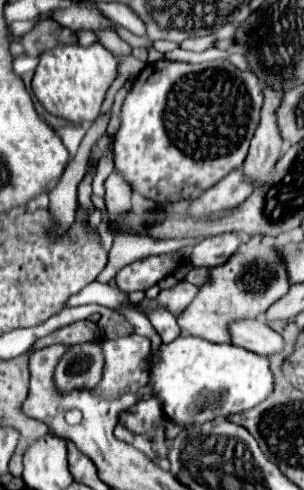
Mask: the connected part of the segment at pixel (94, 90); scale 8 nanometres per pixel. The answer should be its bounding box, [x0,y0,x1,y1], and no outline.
[32,43,118,123]

